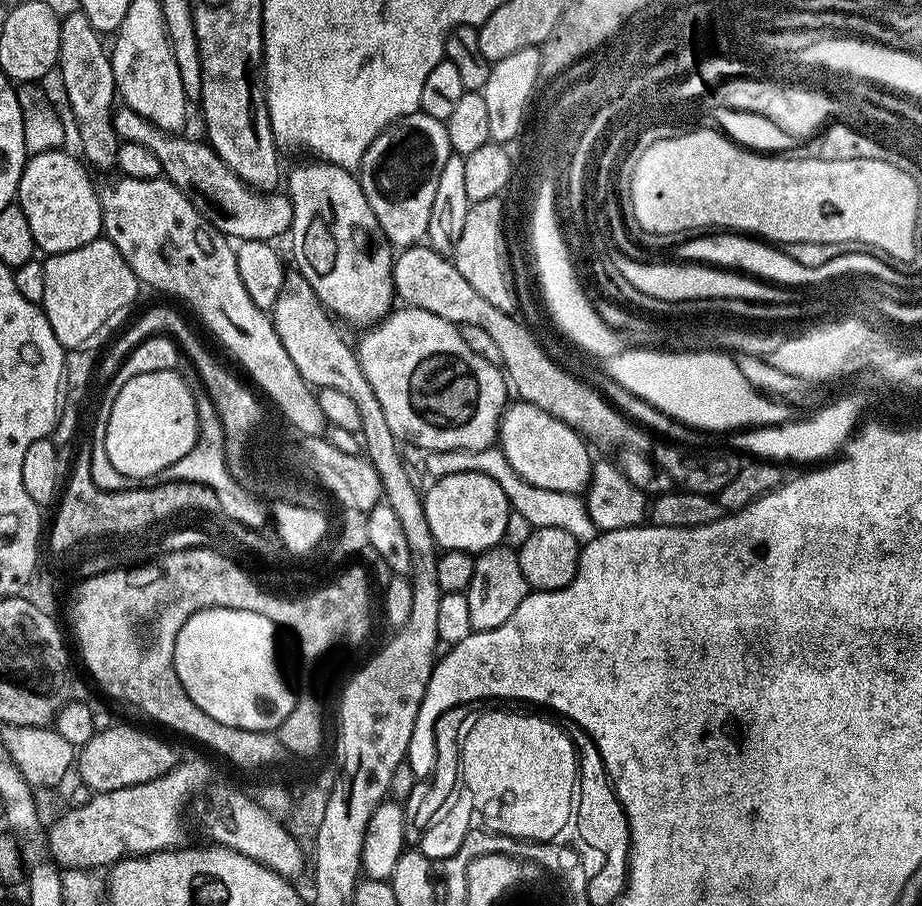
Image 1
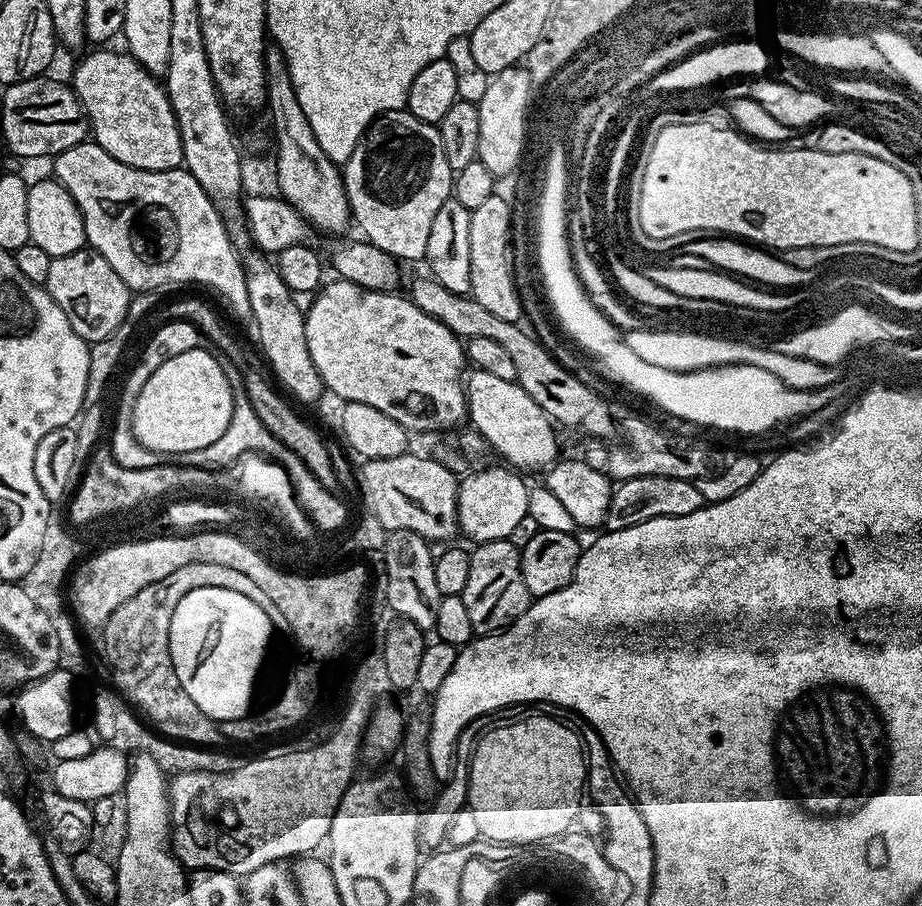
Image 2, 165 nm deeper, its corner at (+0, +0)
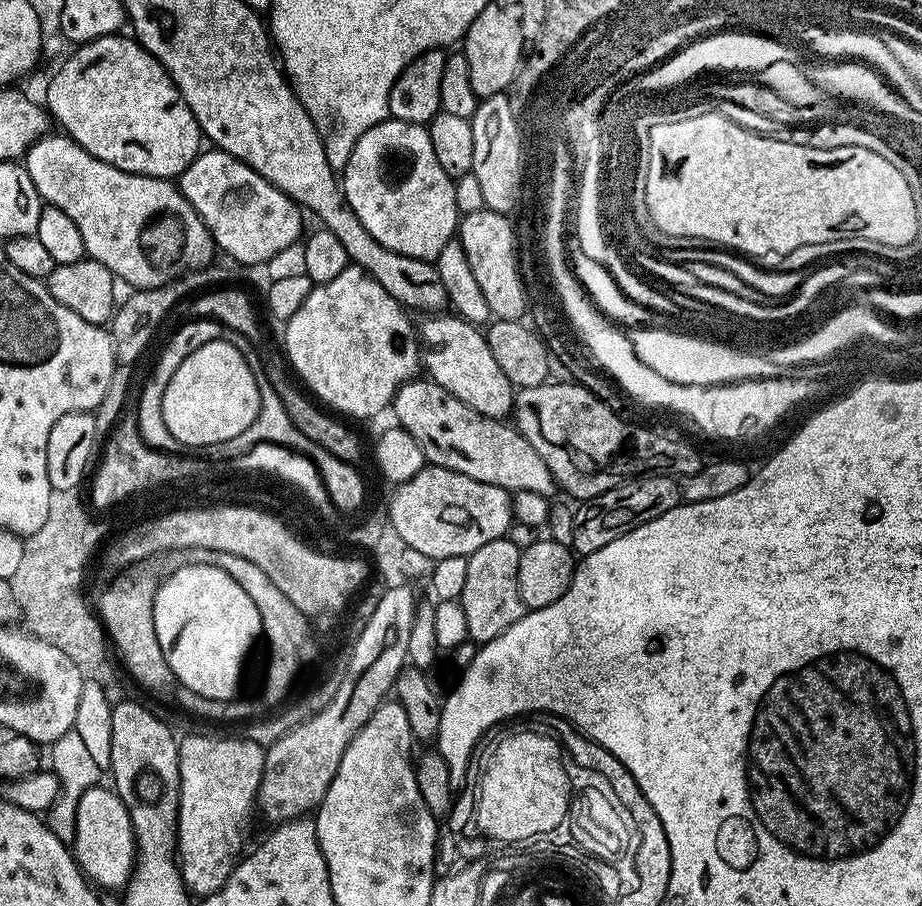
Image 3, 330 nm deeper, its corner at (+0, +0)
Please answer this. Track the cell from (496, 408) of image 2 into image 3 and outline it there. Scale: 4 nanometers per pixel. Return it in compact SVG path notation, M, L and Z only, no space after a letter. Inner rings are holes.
M428 314L421 320L424 321L421 324L419 321L418 339L423 371L435 384L442 386L450 394L454 394L454 398L458 398L462 402L466 402L466 406L478 410L478 414L495 420L504 420L512 411L514 386L506 378L506 374L502 374L502 370L498 370L498 362L494 362L494 354L490 354L487 335L477 325L470 324L455 314Z

